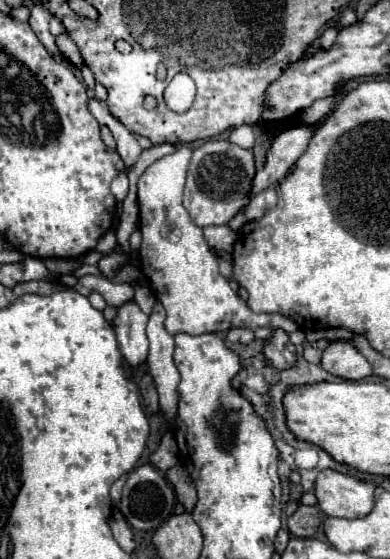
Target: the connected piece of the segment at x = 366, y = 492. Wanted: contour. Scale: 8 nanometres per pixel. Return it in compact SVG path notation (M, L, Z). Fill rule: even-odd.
M332 469L318 473L314 483L318 507L328 517L366 517L374 505L374 485Z

